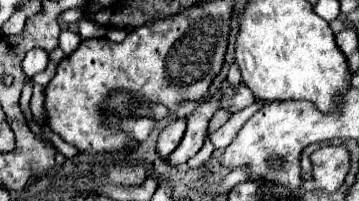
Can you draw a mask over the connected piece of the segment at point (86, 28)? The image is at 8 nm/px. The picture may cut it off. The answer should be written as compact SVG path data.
M80 20L80 36L82 36L82 40L86 40L86 38L102 38L104 34L106 34L106 28L96 26L90 20Z

